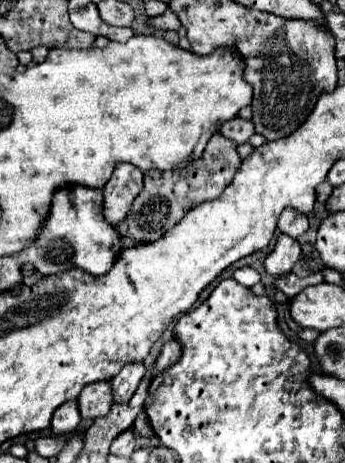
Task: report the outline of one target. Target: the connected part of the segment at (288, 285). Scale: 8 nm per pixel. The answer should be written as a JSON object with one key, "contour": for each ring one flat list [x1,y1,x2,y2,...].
{"contour":[[285,274,281,278,277,278,273,282,273,288,275,290,281,290,287,298,293,298,297,292,301,292,305,286,311,286,311,284,319,284,323,280,321,274,311,274,311,276,305,276,305,278,299,278,295,274]]}

